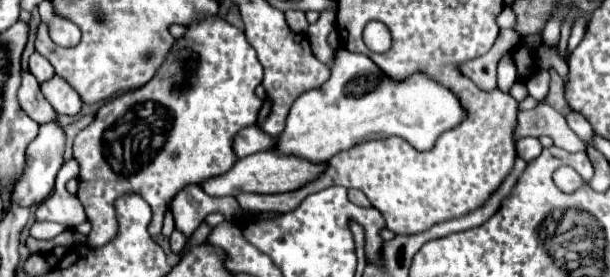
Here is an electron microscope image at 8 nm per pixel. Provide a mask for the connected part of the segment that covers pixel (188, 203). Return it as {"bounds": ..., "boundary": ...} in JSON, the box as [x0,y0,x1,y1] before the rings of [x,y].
{"bounds":[171,185,241,245],"boundary":[[[189,185],[187,189],[183,189],[183,193],[179,193],[175,197],[175,201],[171,203],[171,211],[175,217],[175,227],[185,235],[187,245],[191,235],[195,233],[195,229],[199,227],[199,223],[213,211],[223,213],[225,217],[233,217],[241,213],[241,207],[237,203],[235,197],[209,197],[207,193],[203,193],[201,187],[197,185]]]}

